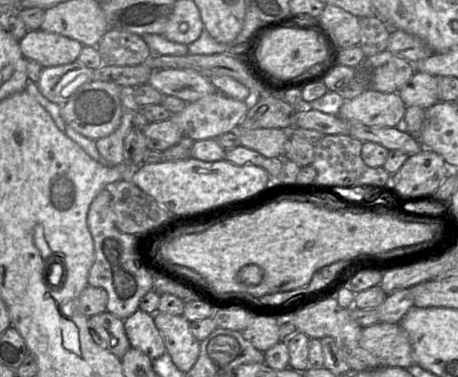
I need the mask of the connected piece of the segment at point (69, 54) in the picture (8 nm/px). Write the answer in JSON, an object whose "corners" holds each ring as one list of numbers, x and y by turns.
{"corners":[[42,30,30,31,19,41,19,48,27,60,38,62,42,68,75,62,82,45,64,36]]}

